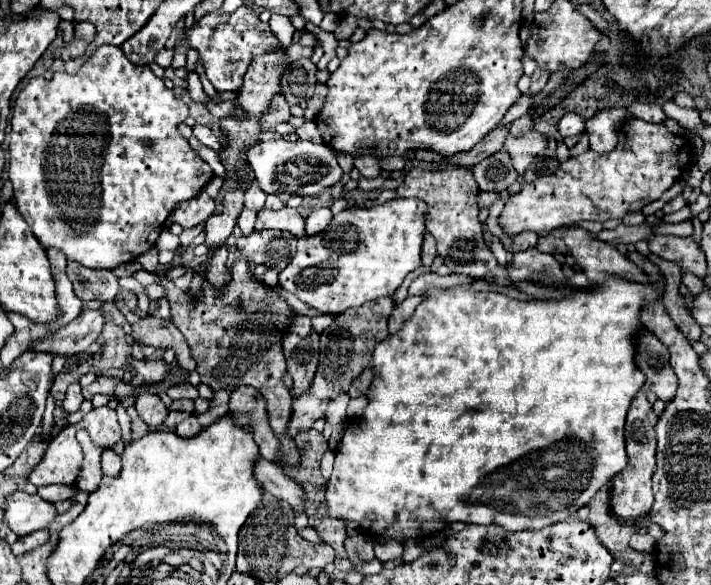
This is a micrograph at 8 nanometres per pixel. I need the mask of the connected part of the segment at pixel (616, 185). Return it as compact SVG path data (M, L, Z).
M636 118L622 126L616 150L608 154L588 150L562 162L554 174L524 184L520 192L506 200L498 224L504 234L516 236L522 232L548 234L562 226L574 226L580 220L622 220L628 212L640 212L646 204L658 200L672 188L690 162L692 144L688 140L670 134L664 124L650 124Z

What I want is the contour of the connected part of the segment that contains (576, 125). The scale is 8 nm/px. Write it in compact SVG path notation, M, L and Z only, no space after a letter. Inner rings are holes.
M566 114L560 122L558 122L558 132L562 138L566 136L576 136L584 132L584 120L578 114Z

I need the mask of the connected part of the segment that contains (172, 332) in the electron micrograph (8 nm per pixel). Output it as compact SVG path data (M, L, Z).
M154 316L140 318L134 324L134 340L154 348L172 348L176 352L178 366L182 366L186 372L196 370L196 360L192 360L192 354L184 336L178 332L178 328L172 322L166 322Z

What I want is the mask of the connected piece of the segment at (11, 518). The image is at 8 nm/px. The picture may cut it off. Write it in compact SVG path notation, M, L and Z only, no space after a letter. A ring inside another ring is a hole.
M18 490L6 498L4 522L18 536L26 536L34 530L40 530L42 522L50 522L54 518L56 518L54 504L42 500L38 494L30 496Z

